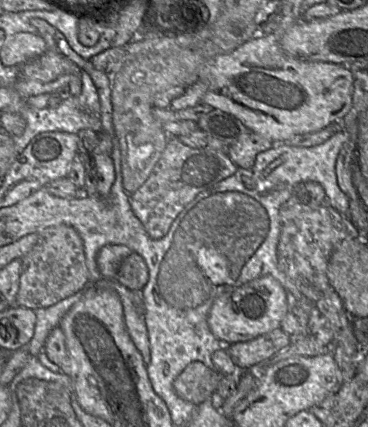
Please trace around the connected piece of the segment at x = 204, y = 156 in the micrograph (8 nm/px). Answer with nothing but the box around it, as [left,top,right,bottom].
[129,137,237,239]

